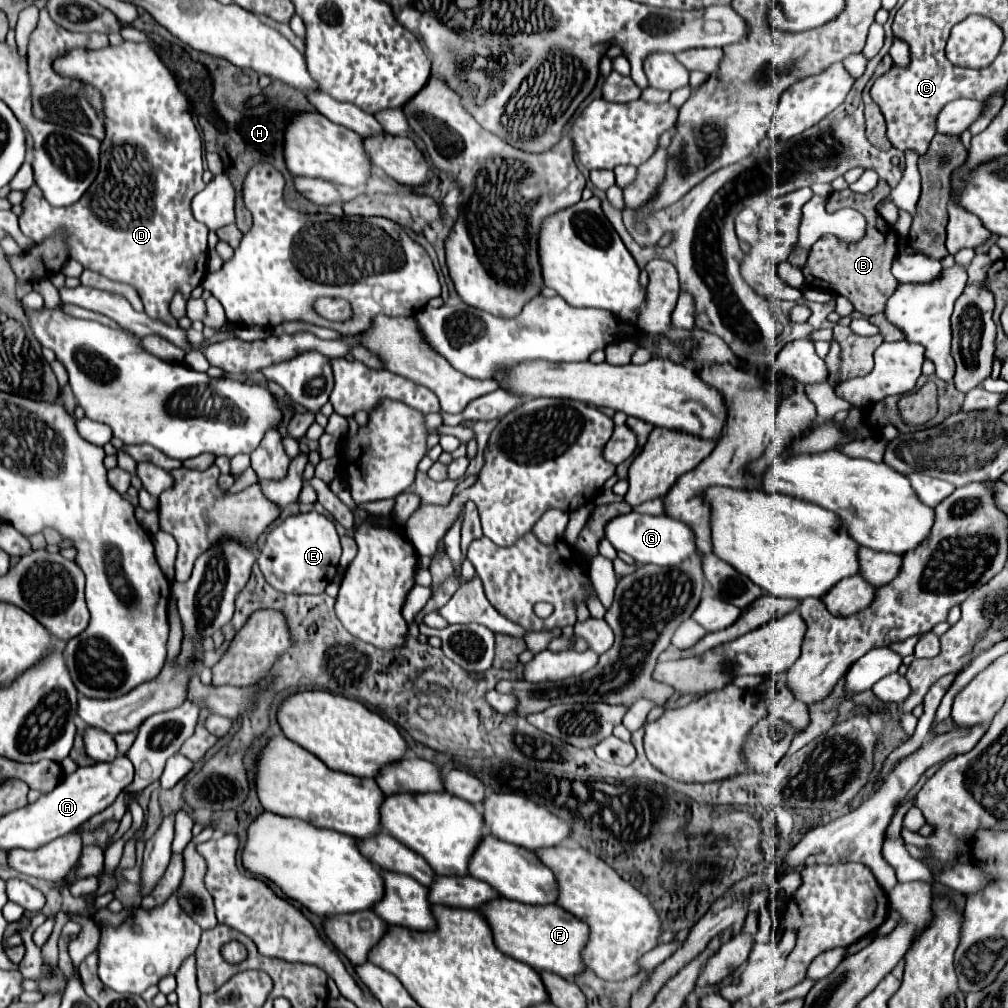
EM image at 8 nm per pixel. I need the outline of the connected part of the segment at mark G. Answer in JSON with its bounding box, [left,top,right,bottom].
[606,511,698,567]

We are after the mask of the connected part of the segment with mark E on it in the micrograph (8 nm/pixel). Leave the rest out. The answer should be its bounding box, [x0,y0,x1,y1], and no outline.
[258,511,340,593]

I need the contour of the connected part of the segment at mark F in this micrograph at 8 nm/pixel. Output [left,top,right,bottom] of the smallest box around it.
[484,897,590,981]

